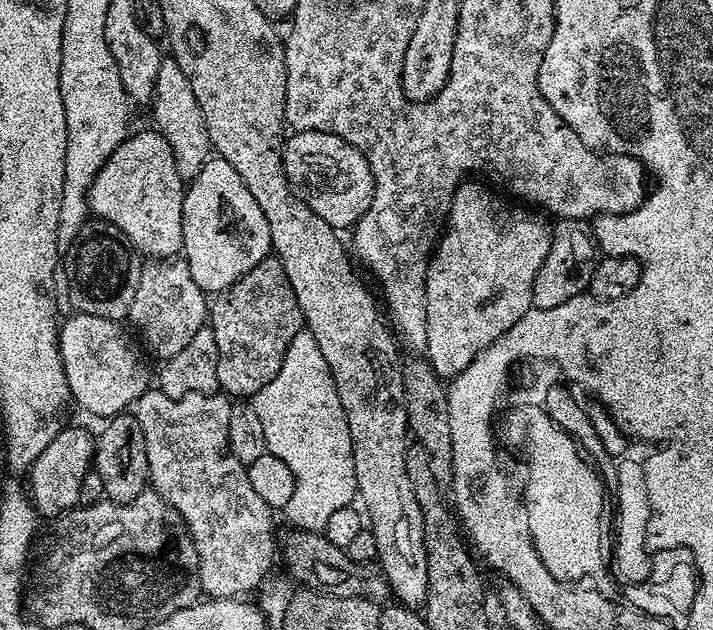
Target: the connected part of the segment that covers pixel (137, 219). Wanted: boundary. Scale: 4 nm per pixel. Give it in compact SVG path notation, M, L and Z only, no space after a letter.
M133 131L110 154L106 166L88 191L88 207L93 217L118 226L137 253L148 258L172 258L184 247L182 238L182 202L186 182L178 174L174 152L162 134Z

